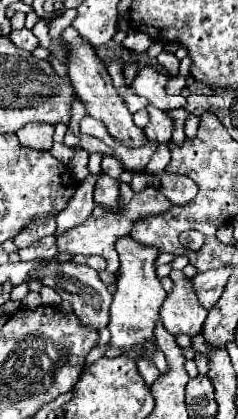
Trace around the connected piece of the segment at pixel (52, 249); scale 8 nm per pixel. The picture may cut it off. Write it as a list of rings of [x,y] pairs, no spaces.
[[[44,237],[40,241],[36,241],[34,245],[20,249],[20,259],[22,261],[40,261],[40,259],[52,259],[56,257],[56,237]]]

